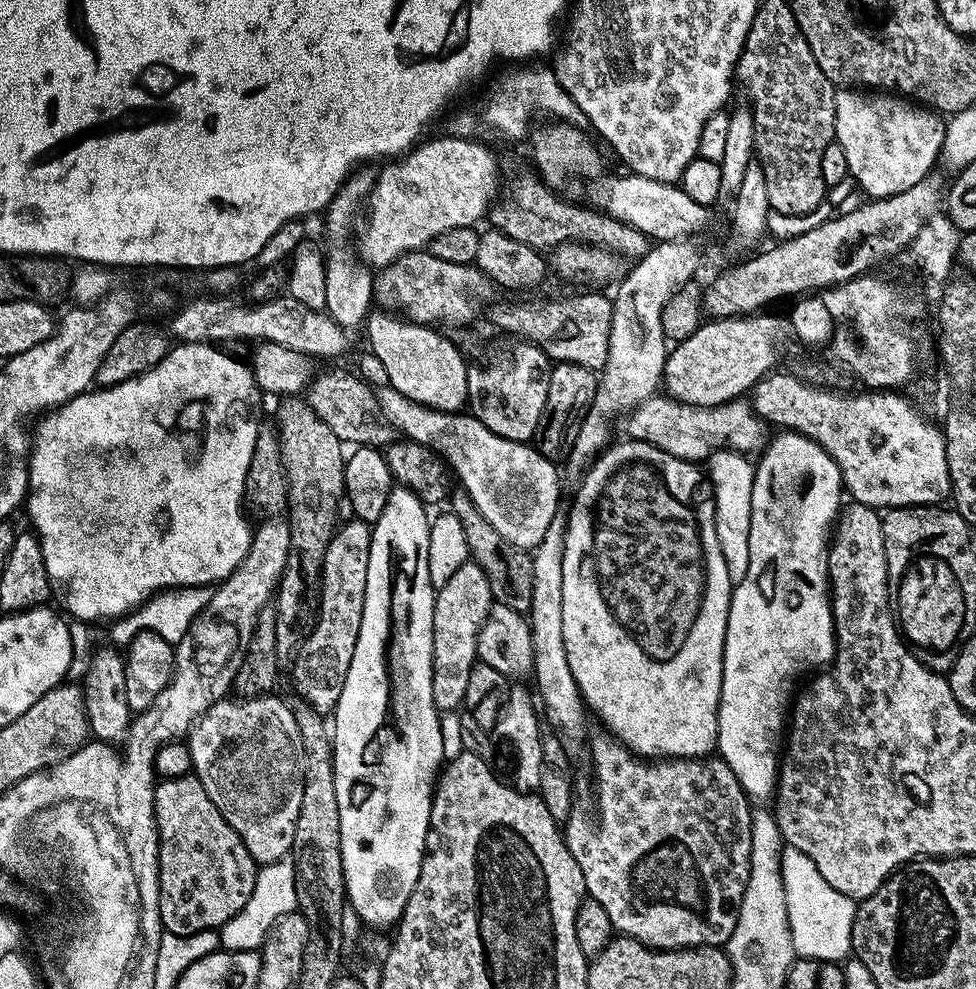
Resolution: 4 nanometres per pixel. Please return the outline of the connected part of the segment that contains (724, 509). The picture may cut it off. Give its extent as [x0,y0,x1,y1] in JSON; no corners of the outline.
[706,450,756,582]

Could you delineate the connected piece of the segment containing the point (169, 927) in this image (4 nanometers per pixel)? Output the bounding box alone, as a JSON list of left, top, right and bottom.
[154,774,258,935]

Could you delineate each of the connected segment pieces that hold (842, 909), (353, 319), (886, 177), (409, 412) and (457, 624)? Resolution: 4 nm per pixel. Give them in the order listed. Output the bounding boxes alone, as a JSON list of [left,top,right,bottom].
[[780,847,856,961],[324,166,377,330],[836,89,945,198],[378,386,561,550],[432,562,493,712]]

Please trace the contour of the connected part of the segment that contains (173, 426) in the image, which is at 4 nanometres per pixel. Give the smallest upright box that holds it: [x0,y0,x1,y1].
[26,342,262,622]

